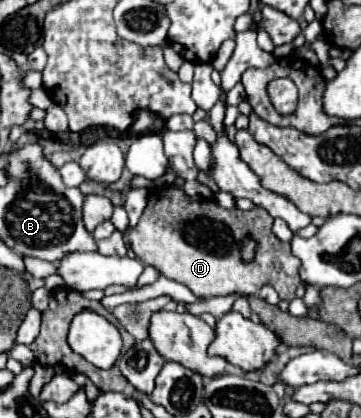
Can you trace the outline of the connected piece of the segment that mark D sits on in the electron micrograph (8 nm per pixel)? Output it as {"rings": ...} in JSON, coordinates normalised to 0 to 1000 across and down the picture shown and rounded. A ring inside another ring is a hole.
{"rings":[[[457,443],[413,457],[407,495],[380,543],[346,553],[346,577],[363,581],[368,605],[391,624],[435,639],[452,663],[518,682],[546,711],[573,715],[573,711],[640,706],[640,701],[712,706],[712,696],[729,682],[751,682],[762,687],[778,715],[806,720],[817,711],[817,691],[834,682],[834,667],[823,653],[828,624],[806,605],[801,581],[784,581],[756,562],[751,533],[756,533],[756,519],[723,495],[706,495],[695,505],[662,505],[662,500],[618,500],[590,476],[584,481],[573,476],[562,486],[529,486],[496,447]],[[679,567],[701,567],[701,577],[712,577],[712,605],[701,624],[668,624],[668,577],[679,577]]]}

